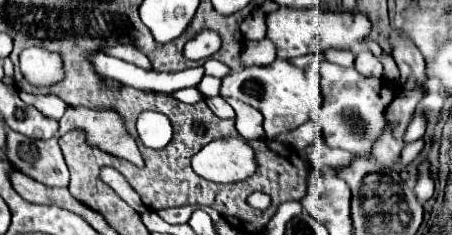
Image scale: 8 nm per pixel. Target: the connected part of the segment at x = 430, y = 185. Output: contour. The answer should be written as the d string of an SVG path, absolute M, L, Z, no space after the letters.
M424 162L424 164L420 166L420 180L416 182L414 192L420 202L430 200L432 194L434 194L434 182L432 182L432 178L430 178L430 166L428 166L428 162Z

